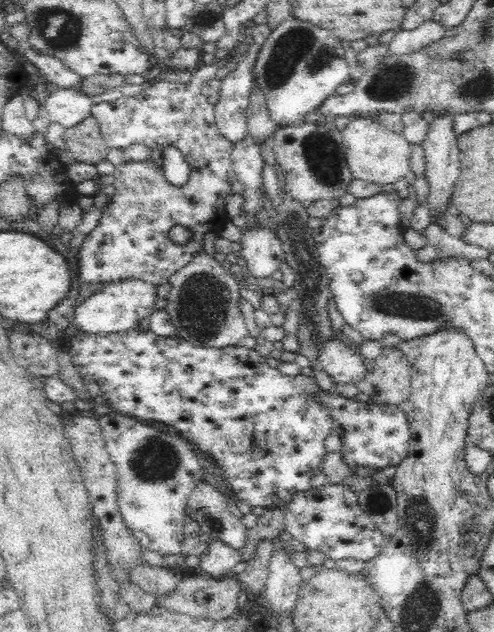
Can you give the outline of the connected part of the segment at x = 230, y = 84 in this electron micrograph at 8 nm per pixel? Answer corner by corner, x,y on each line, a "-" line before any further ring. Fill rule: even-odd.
256,24
249,32
253,35
254,43
249,45
247,54
238,63
238,67
226,75
222,80
221,88
218,90
217,103
215,103
215,124
218,131
226,136
230,142
236,143
247,135
247,107
249,104
249,93
253,83
253,72
256,57
271,34
268,24

